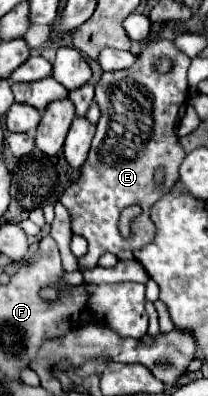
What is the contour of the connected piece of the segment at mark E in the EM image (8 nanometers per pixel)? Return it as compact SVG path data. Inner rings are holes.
M144 39L140 41L140 53L132 67L102 73L100 81L94 85L94 101L100 107L96 135L88 159L80 169L80 179L60 197L60 203L64 203L72 215L72 231L88 241L88 253L80 257L80 267L96 267L98 257L106 251L114 253L118 259L132 259L132 249L141 249L154 239L156 227L150 219L150 209L174 185L178 167L186 155L174 135L174 121L180 103L188 99L188 65L190 57L178 51L174 41ZM156 57L172 57L172 71L152 71L152 59ZM158 169L164 169L164 181L170 181L170 185L154 181ZM130 205L139 205L143 212L132 222L132 235L124 239L118 233L118 217L120 211Z

